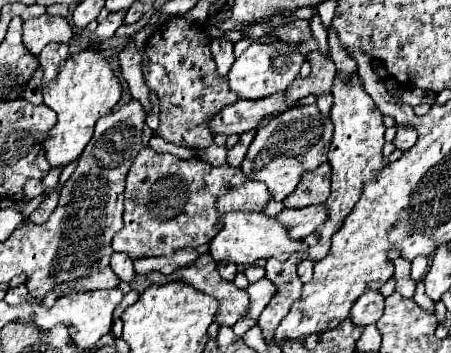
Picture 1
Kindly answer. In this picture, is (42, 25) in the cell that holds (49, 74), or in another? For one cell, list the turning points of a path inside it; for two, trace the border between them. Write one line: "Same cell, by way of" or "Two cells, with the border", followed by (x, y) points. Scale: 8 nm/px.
Two cells, with the border (38, 57), (43, 48), (51, 42), (69, 45)

